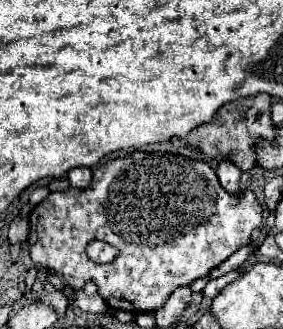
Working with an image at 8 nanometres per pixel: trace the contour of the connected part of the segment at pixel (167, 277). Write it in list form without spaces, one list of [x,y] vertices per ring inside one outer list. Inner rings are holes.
[[[133,153],[133,155],[127,155],[123,159],[113,159],[101,167],[97,167],[93,171],[93,179],[89,183],[87,189],[75,189],[75,187],[69,187],[67,191],[55,191],[47,197],[47,201],[41,201],[33,211],[31,211],[31,231],[29,231],[29,253],[31,253],[31,259],[33,263],[37,265],[43,265],[43,267],[49,267],[53,269],[55,273],[61,273],[63,279],[67,281],[67,285],[71,289],[81,289],[85,285],[85,281],[93,279],[99,287],[99,295],[105,299],[105,303],[111,307],[111,309],[123,309],[123,311],[131,311],[131,313],[147,313],[147,311],[157,311],[161,305],[165,305],[167,297],[179,287],[179,285],[189,285],[193,283],[195,279],[199,277],[207,277],[211,273],[211,269],[219,267],[229,255],[233,255],[239,247],[247,245],[251,241],[251,233],[253,229],[261,227],[261,221],[263,221],[263,207],[259,205],[257,197],[251,193],[251,191],[245,191],[241,193],[239,197],[235,195],[229,195],[217,181],[217,175],[215,171],[209,167],[209,163],[205,161],[191,161],[187,157],[181,157],[181,155],[173,155],[173,153]],[[93,239],[99,239],[99,241],[105,241],[113,247],[119,249],[119,257],[107,265],[97,265],[97,263],[91,263],[91,259],[87,257],[85,253],[85,247],[89,241]]]

